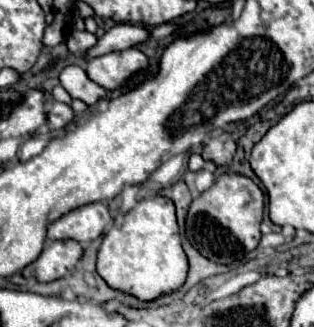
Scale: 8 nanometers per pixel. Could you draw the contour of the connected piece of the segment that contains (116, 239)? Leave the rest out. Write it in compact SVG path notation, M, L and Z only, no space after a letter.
M154 197L140 201L128 215L120 215L114 221L114 227L104 235L98 249L98 275L108 283L110 289L128 293L138 301L154 301L162 295L178 291L188 275L188 259L180 243L174 203L166 197Z

